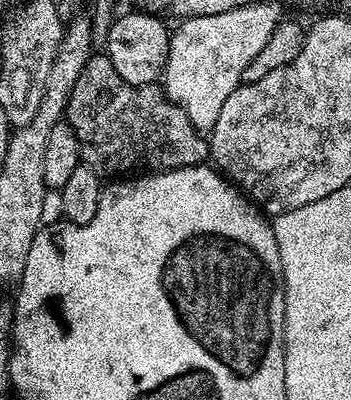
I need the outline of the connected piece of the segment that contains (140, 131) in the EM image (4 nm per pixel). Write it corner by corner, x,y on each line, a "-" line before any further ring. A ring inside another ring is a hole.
92,55
88,58
81,71
81,79
77,79
77,87
73,87
73,95
69,95
65,120
73,127
79,140
82,164
88,165
103,179
115,179
136,171
164,173
166,169
193,167
204,164
209,157
208,138
191,122
189,115
185,115
185,111
177,103
167,98
158,84
125,83
125,79
117,75
117,67
113,67
106,55

